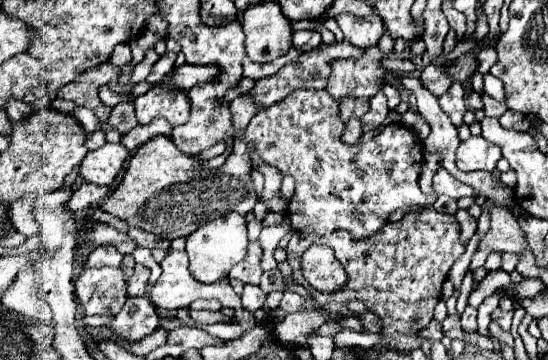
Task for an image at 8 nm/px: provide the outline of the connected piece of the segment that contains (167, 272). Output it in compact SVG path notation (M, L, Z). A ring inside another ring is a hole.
M170 250L166 254L166 258L162 260L162 276L158 278L156 286L152 288L152 304L158 308L158 310L178 310L178 308L188 308L194 300L218 300L222 302L224 308L231 308L235 310L237 322L247 329L256 324L254 315L250 312L246 312L242 308L241 299L236 296L236 292L232 290L230 286L230 280L228 278L222 278L220 282L214 282L214 284L202 284L198 282L196 278L190 276L190 270L188 270L188 254L184 250L176 252L176 250Z

